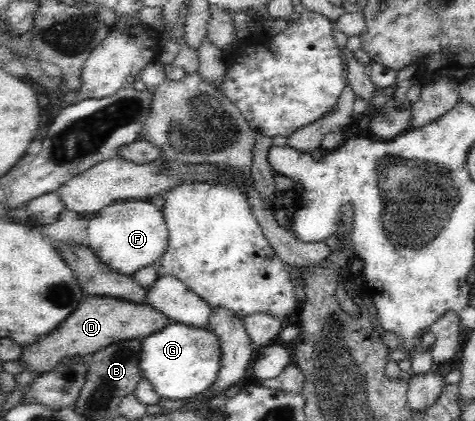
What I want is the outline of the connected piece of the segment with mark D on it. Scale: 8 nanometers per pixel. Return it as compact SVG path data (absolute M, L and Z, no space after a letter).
M86 296L50 336L22 346L17 360L25 367L24 370L41 375L54 370L68 359L80 356L84 358L88 354L94 354L116 340L146 338L162 330L166 324L168 316L154 309L151 304L140 305L110 297Z

